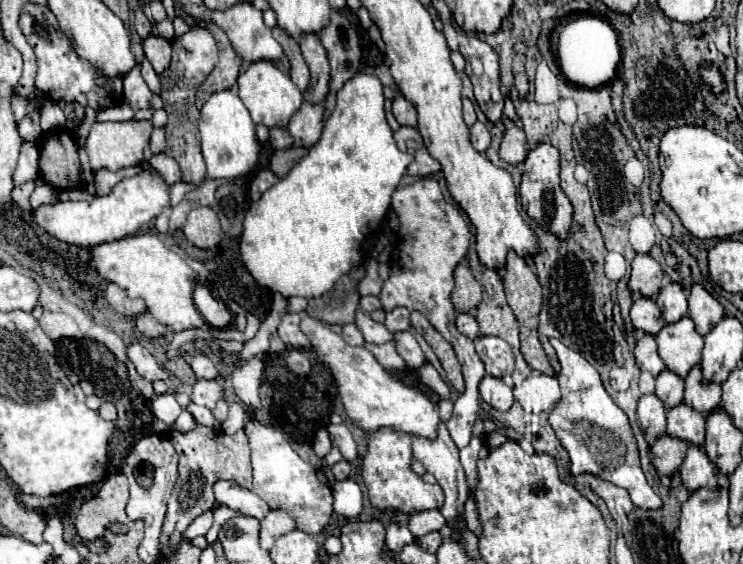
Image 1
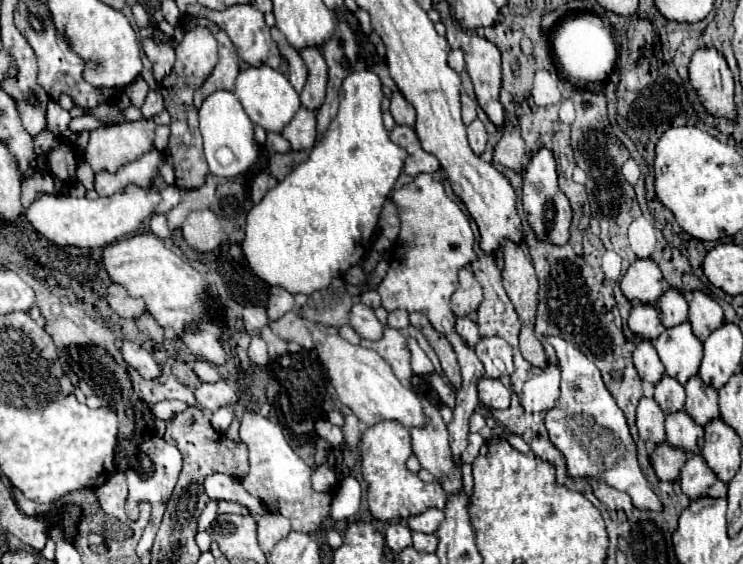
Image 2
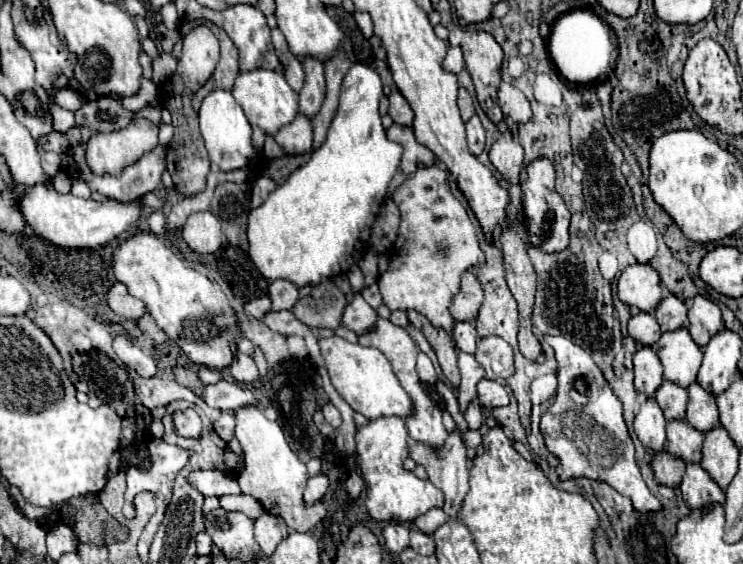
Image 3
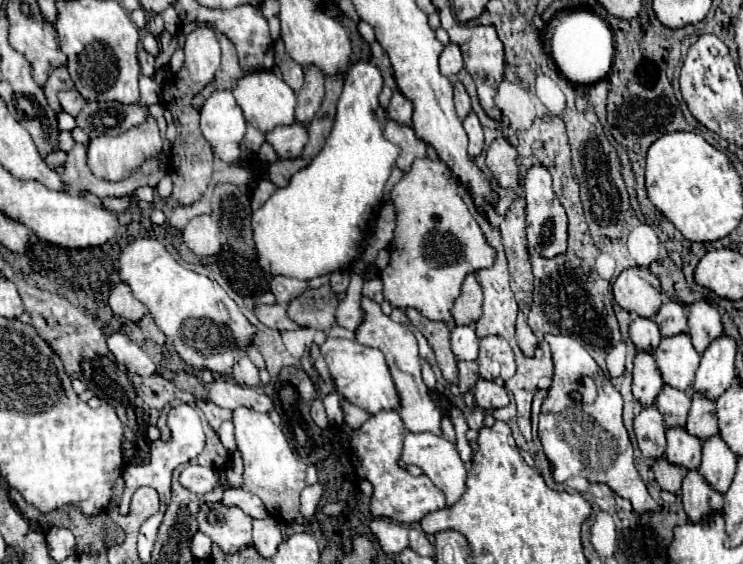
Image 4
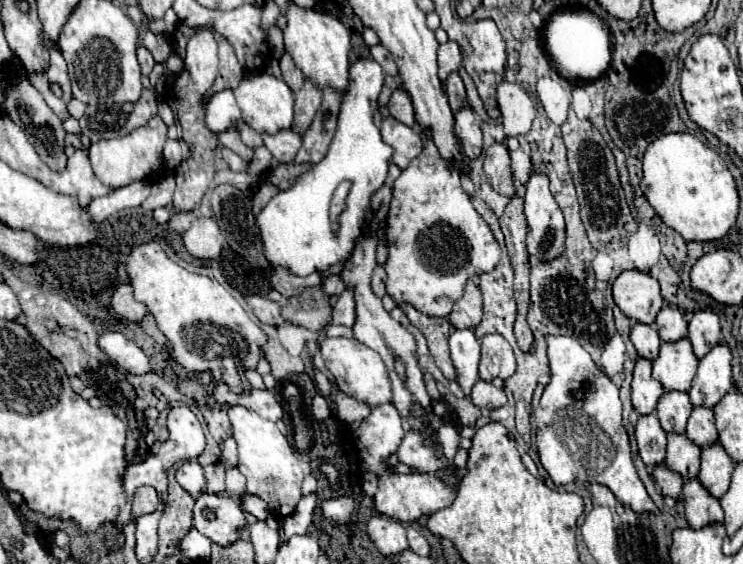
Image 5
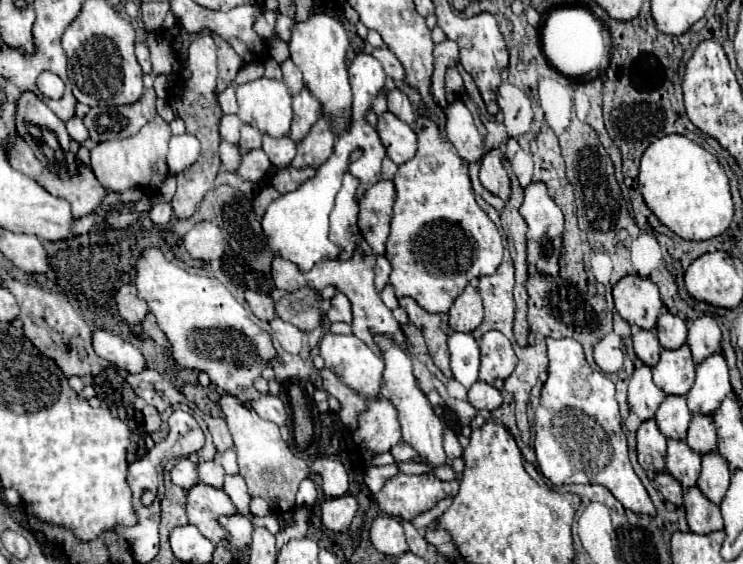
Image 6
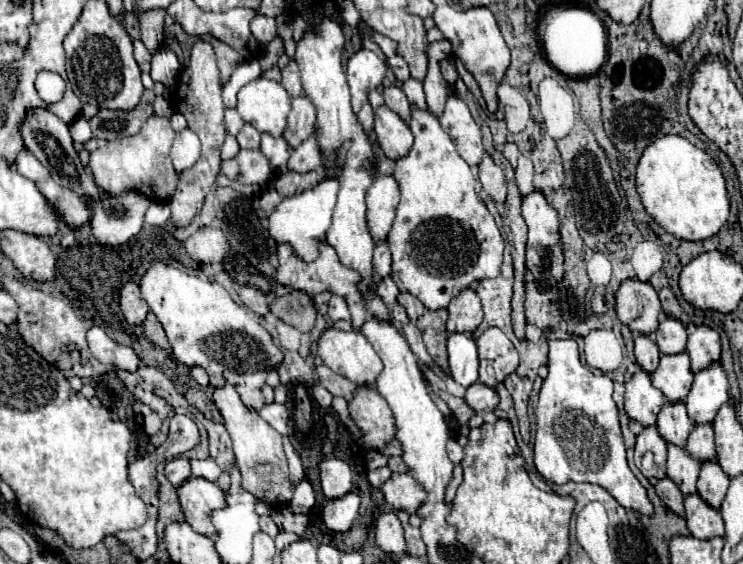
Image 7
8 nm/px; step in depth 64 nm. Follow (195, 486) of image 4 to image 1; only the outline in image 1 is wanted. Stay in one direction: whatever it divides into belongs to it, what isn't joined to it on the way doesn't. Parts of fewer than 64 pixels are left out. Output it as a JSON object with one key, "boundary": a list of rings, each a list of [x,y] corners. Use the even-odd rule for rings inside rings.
{"boundary":[[[232,480],[214,482],[212,492],[214,492],[214,498],[218,500],[218,504],[226,504],[244,516],[254,516],[254,518],[262,520],[270,512],[268,504],[260,496],[256,496],[254,492],[250,492],[248,488],[236,484]]]}

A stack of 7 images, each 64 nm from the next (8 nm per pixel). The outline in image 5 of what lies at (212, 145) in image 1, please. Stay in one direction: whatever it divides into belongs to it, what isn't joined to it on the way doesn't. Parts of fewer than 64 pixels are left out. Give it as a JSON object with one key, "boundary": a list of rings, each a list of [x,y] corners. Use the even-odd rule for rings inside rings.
{"boundary":[[[222,90],[210,98],[206,110],[206,126],[212,132],[220,134],[230,126],[238,124],[238,120],[240,120],[240,108],[234,100],[232,90]]]}

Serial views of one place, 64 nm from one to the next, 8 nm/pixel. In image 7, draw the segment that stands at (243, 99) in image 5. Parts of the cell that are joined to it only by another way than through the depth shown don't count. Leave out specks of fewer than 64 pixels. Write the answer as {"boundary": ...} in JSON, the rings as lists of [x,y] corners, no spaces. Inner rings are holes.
{"boundary":[[[264,76],[248,82],[238,92],[238,114],[258,132],[282,136],[290,112],[290,96],[282,84]]]}

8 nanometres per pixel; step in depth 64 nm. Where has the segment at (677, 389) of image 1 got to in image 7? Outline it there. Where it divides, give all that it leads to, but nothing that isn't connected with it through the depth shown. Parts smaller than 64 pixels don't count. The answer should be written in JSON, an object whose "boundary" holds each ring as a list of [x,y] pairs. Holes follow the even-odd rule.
{"boundary":[[[684,402],[664,404],[664,408],[658,414],[656,428],[658,428],[658,434],[668,444],[676,444],[676,446],[684,448],[686,446],[686,438],[692,432],[692,420],[686,414]]]}

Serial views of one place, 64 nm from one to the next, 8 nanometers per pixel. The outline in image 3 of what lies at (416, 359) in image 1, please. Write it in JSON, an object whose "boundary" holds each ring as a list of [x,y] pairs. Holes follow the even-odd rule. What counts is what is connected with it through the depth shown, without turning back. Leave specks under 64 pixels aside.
{"boundary":[[[418,354],[418,374],[422,378],[422,382],[426,384],[436,384],[436,372],[434,372],[434,366],[430,362],[430,358],[426,354]]]}

